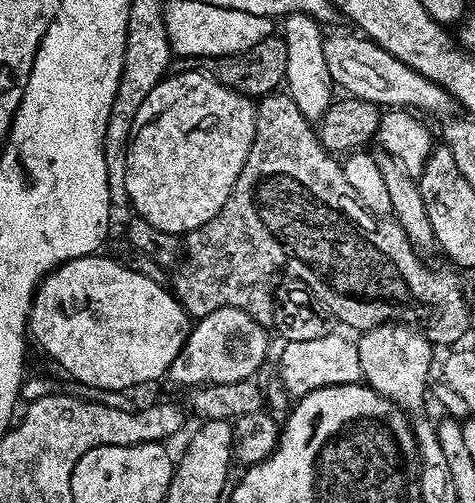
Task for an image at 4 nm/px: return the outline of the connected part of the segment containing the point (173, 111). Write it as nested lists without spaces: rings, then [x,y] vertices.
[[[187,70],[184,74],[173,74],[157,83],[143,101],[144,111],[159,111],[143,127],[140,125],[130,139],[126,151],[127,196],[130,205],[135,205],[134,213],[149,220],[153,228],[185,236],[190,230],[213,220],[235,191],[243,165],[255,143],[257,106],[252,99],[220,84],[210,73]]]

